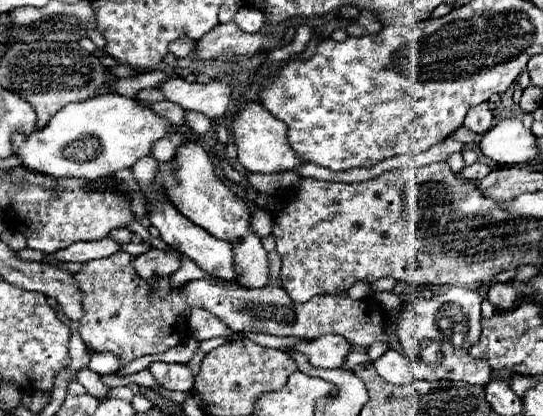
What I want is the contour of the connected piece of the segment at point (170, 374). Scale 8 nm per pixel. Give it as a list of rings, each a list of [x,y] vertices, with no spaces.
[[[153,361],[149,365],[151,375],[157,379],[157,383],[169,391],[183,391],[191,393],[193,389],[193,371],[189,365],[179,365],[179,363],[161,363]]]

